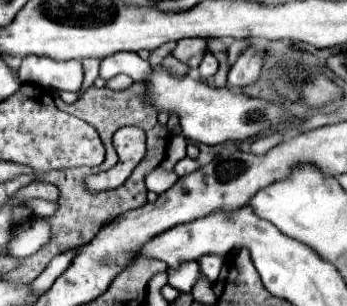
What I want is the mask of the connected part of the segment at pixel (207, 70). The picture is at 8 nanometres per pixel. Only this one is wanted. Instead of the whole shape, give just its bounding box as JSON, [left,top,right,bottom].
[198,51,218,79]

